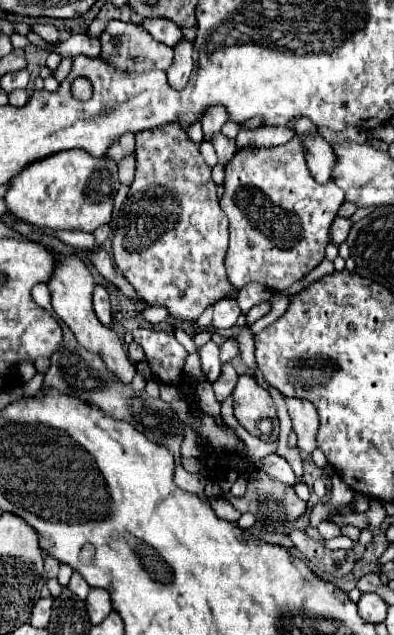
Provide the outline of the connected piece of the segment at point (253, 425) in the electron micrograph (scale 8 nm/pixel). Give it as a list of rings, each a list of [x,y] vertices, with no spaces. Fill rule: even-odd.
[[[242,375],[232,391],[232,397],[234,415],[250,435],[262,441],[278,439],[278,415],[266,389],[262,389],[252,377]]]

